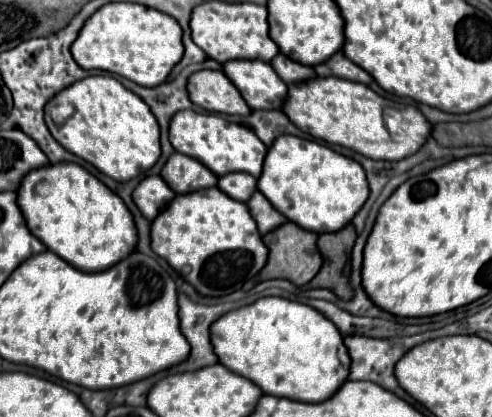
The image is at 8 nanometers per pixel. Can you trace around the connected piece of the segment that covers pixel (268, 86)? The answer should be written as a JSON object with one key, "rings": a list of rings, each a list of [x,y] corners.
{"rings":[[[235,59],[223,65],[223,73],[239,89],[251,109],[281,109],[287,85],[271,71],[269,63]]]}

